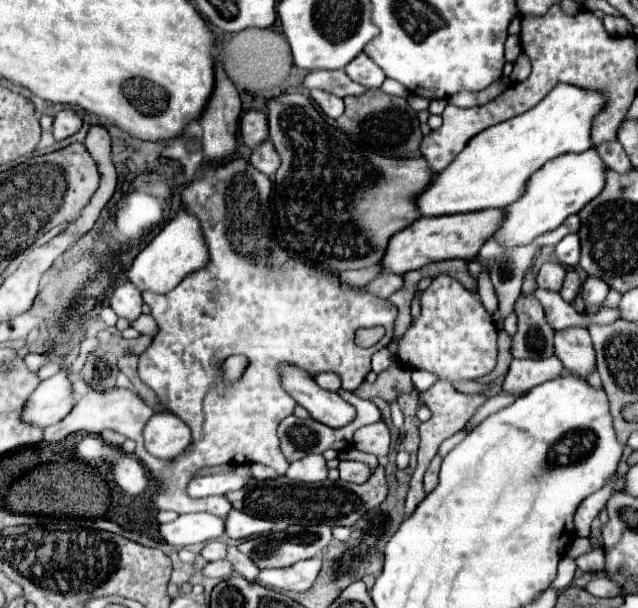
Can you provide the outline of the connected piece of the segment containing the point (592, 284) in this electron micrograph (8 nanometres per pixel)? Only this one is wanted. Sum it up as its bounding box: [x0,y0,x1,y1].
[582,276,608,304]

